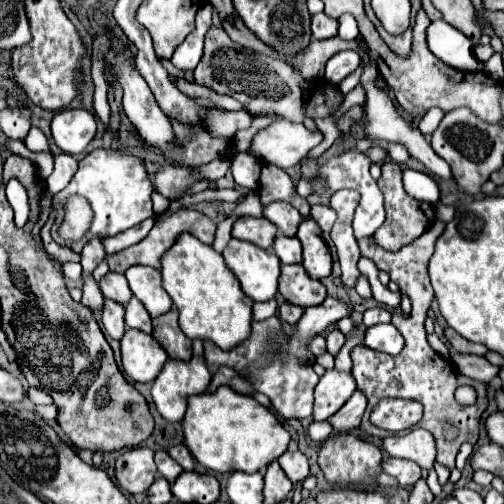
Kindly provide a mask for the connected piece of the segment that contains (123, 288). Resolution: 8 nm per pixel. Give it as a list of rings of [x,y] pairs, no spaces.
[[[108,272],[100,282],[100,290],[106,298],[110,298],[118,304],[126,304],[132,298],[132,290],[128,288],[128,280],[124,274]]]

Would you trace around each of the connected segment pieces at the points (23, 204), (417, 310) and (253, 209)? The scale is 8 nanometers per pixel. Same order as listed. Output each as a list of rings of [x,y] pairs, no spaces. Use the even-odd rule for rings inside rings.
[[[10,180],[6,184],[6,196],[8,196],[8,202],[10,206],[14,208],[14,216],[16,216],[16,226],[22,228],[28,220],[28,194],[24,190],[24,186],[18,182],[18,180]]]
[[[414,300],[410,318],[400,316],[400,314],[392,316],[392,324],[402,332],[402,336],[406,340],[406,348],[398,356],[382,354],[382,352],[366,348],[362,344],[352,350],[352,362],[354,362],[352,374],[354,374],[354,380],[358,384],[358,390],[362,390],[366,394],[366,398],[368,398],[368,406],[363,415],[360,430],[362,430],[364,436],[370,434],[370,436],[381,439],[388,437],[388,431],[370,424],[369,417],[374,404],[378,404],[380,398],[414,398],[414,400],[424,404],[424,416],[422,416],[418,426],[428,430],[428,432],[432,432],[432,436],[438,442],[438,458],[436,460],[442,466],[446,466],[448,470],[452,470],[460,446],[464,442],[468,442],[472,446],[478,442],[478,436],[480,436],[480,432],[478,432],[480,416],[482,416],[482,412],[488,406],[488,386],[482,384],[482,382],[476,382],[476,380],[470,380],[470,378],[462,376],[452,366],[452,362],[448,358],[442,358],[438,352],[434,352],[430,348],[430,344],[426,340],[426,330],[422,328],[426,318],[428,318],[428,308],[426,308],[426,304],[422,304],[422,300],[420,302]],[[462,384],[470,384],[470,386],[476,388],[476,392],[478,392],[476,404],[462,406],[462,404],[458,404],[454,400],[454,390],[458,386],[462,386]],[[446,424],[452,424],[454,428],[458,428],[458,436],[454,440],[446,440],[444,438],[444,426]]]
[[[248,192],[248,196],[236,206],[234,218],[244,216],[244,214],[252,214],[252,216],[262,216],[262,204],[258,200],[258,196],[254,192]]]

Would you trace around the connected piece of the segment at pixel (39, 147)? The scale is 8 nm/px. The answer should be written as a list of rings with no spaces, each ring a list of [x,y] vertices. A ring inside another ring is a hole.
[[[36,126],[30,128],[28,138],[26,138],[26,148],[32,152],[48,152],[48,140],[40,128]]]

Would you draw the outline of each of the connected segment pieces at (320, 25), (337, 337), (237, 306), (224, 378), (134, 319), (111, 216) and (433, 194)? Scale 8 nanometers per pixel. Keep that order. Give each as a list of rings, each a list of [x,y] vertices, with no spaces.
[[[324,12],[312,16],[312,38],[314,40],[326,40],[338,34],[338,22],[334,18],[328,18]]]
[[[330,330],[330,332],[326,334],[328,352],[330,352],[332,356],[336,356],[336,354],[340,352],[340,348],[344,346],[344,342],[346,342],[346,336],[344,336],[340,330]]]
[[[184,234],[162,258],[164,290],[180,312],[180,328],[190,340],[210,340],[218,348],[234,348],[250,336],[252,304],[236,276],[228,272],[222,254],[214,252],[212,246],[202,244],[192,234]]]
[[[222,366],[214,374],[214,378],[212,378],[210,386],[208,386],[208,392],[216,392],[220,386],[230,386],[232,390],[236,390],[240,394],[250,394],[252,396],[250,384],[246,384],[246,380],[242,380],[242,376],[238,376],[238,372],[232,370],[232,368],[228,368],[228,366]]]
[[[132,298],[124,308],[126,308],[126,326],[128,328],[152,334],[152,318],[146,312],[146,308],[142,306],[142,302]]]
[[[98,148],[98,150],[92,150],[90,154],[86,154],[80,162],[80,170],[74,174],[74,178],[70,180],[70,184],[64,188],[64,194],[54,194],[54,208],[56,208],[56,220],[54,220],[54,226],[51,228],[52,238],[63,245],[63,238],[58,234],[58,222],[62,220],[62,204],[64,200],[70,196],[70,194],[80,194],[84,196],[94,214],[96,214],[96,226],[90,230],[90,234],[80,240],[80,242],[74,242],[70,244],[70,248],[74,252],[82,252],[84,244],[90,240],[90,238],[104,238],[104,236],[116,236],[118,232],[124,232],[136,224],[140,224],[142,220],[154,216],[152,212],[152,182],[148,178],[148,172],[146,172],[146,166],[140,158],[128,154],[128,152],[122,152],[122,150],[106,150],[106,148]]]
[[[404,170],[402,182],[404,182],[404,190],[416,200],[424,200],[430,204],[436,204],[440,200],[440,188],[430,174],[418,170]]]

